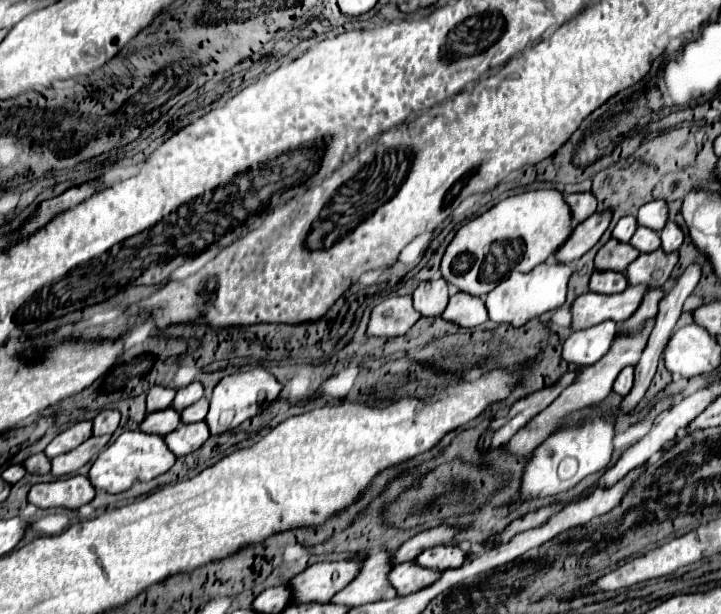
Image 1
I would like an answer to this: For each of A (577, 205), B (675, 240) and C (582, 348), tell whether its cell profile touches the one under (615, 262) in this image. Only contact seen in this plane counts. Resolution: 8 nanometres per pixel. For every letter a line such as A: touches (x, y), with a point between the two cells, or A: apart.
A: apart
B: apart
C: apart

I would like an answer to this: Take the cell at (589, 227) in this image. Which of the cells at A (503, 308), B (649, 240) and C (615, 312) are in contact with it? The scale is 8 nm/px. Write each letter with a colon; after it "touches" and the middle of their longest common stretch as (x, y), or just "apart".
A: touches (561, 261)
B: apart
C: apart

